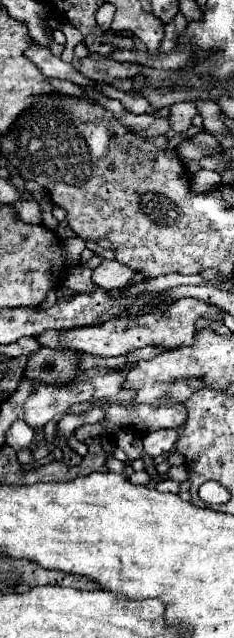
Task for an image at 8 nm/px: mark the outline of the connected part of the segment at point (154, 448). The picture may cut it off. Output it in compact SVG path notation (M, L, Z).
M159 429L159 431L147 433L145 439L143 439L145 453L149 453L151 457L165 455L165 453L173 451L177 437L179 437L179 431L177 429Z

